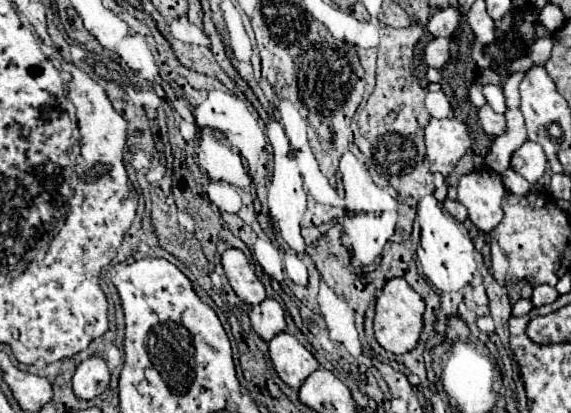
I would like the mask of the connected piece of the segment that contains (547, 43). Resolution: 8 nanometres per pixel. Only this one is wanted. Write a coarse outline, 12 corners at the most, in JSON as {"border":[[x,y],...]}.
{"border":[[540,37],[530,47],[536,65],[544,65],[552,51],[552,37]]}

